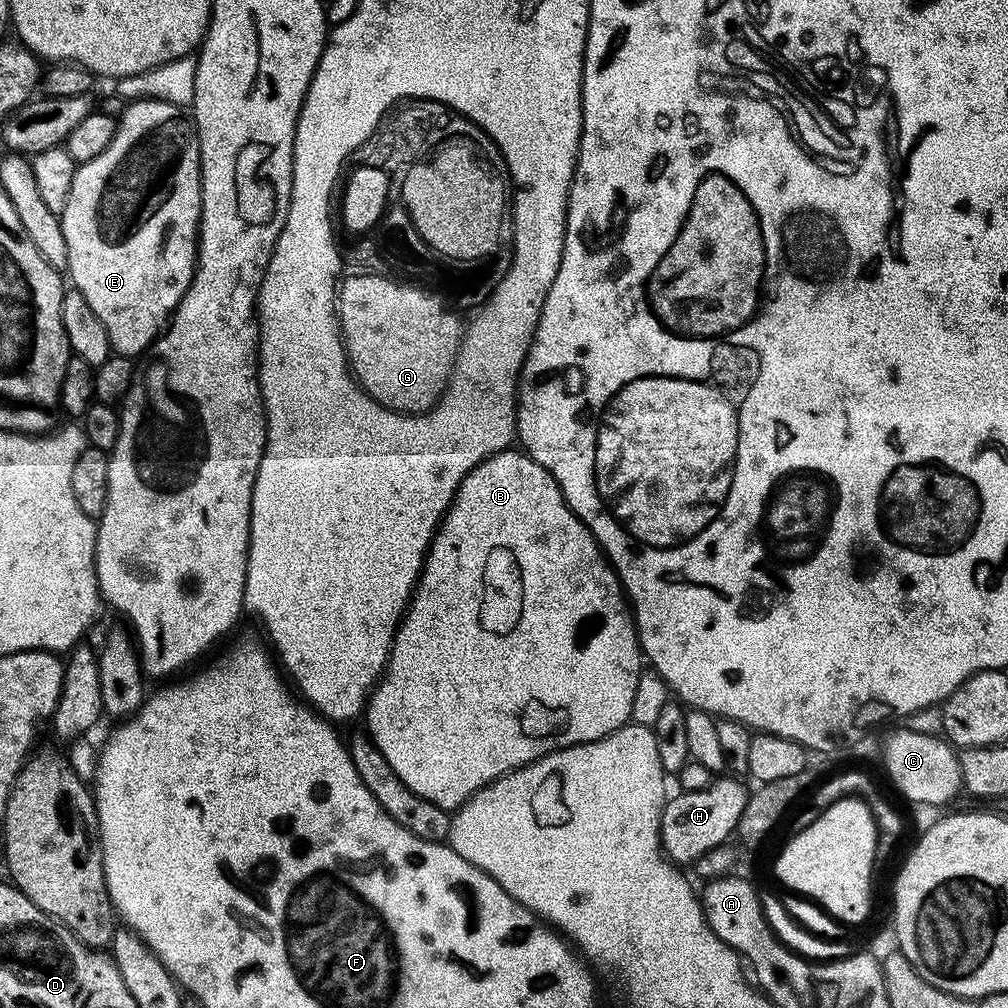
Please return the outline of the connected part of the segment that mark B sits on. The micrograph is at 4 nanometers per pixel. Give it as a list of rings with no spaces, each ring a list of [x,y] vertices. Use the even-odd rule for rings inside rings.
[[[523,451],[499,452],[466,474],[460,489],[456,491],[456,497],[452,499],[452,505],[440,521],[432,545],[428,548],[424,568],[420,571],[420,581],[408,601],[408,611],[396,629],[384,675],[376,681],[366,701],[366,732],[382,758],[390,762],[390,770],[394,770],[394,774],[398,774],[398,778],[406,782],[414,794],[418,794],[418,798],[424,798],[426,802],[445,810],[455,810],[478,790],[506,773],[513,772],[515,768],[533,764],[538,758],[556,752],[559,748],[601,740],[629,723],[633,719],[632,707],[636,704],[636,691],[640,688],[640,664],[640,639],[636,636],[630,605],[615,570],[596,545],[596,539],[570,510],[562,498],[558,482],[554,482],[545,468],[538,466],[538,462],[534,462]]]

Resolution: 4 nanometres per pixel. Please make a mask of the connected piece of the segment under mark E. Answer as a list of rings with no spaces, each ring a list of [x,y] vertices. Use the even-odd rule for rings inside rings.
[[[134,100],[125,108],[128,109],[124,113],[119,113],[116,133],[110,144],[106,146],[106,150],[102,150],[98,158],[90,158],[90,162],[77,167],[74,182],[70,186],[70,196],[66,198],[66,206],[58,215],[62,234],[66,238],[68,255],[66,272],[70,277],[71,287],[80,292],[82,298],[86,298],[90,310],[98,314],[102,326],[108,331],[113,349],[119,355],[136,358],[139,357],[139,352],[147,353],[169,327],[196,273],[196,246],[200,235],[200,142],[189,117],[187,115],[184,117],[180,113],[183,111],[177,105],[165,100]]]

